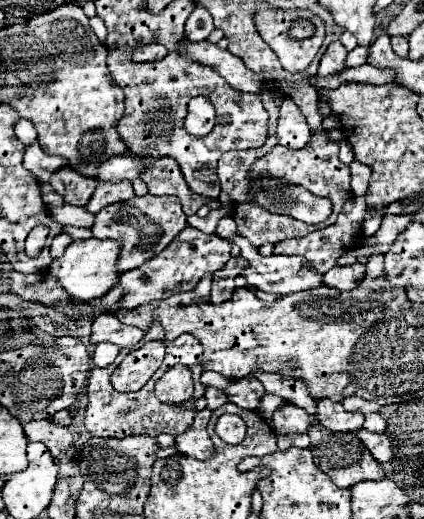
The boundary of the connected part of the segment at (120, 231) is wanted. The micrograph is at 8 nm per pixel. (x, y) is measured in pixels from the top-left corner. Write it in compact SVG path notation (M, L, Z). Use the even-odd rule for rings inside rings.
M134 196L124 202L114 202L104 206L94 220L92 236L94 238L112 238L122 244L120 256L116 260L118 272L126 272L142 266L146 260L158 256L186 226L186 214L178 198L174 196Z

